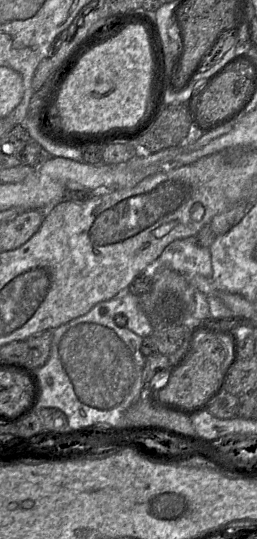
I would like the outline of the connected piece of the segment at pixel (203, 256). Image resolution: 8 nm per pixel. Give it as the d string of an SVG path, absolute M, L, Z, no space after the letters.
M196 236L170 243L151 268L154 274L162 268L171 268L183 275L201 275L212 278L210 249L199 246Z

